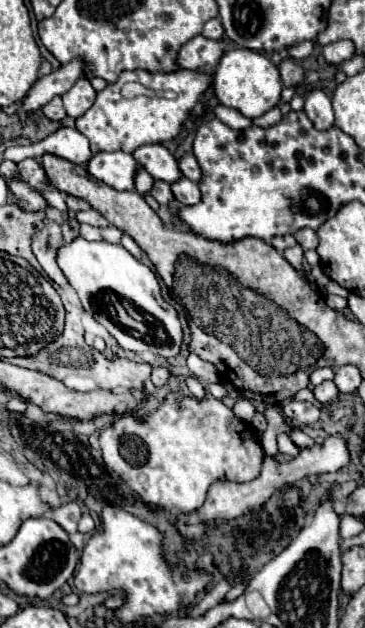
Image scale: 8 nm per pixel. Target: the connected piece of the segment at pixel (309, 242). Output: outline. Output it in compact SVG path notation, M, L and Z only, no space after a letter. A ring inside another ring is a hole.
M301 228L301 230L297 230L293 236L295 236L295 240L299 242L299 246L301 246L303 250L317 248L317 244L319 244L317 232L315 232L315 230L311 230L311 228Z

